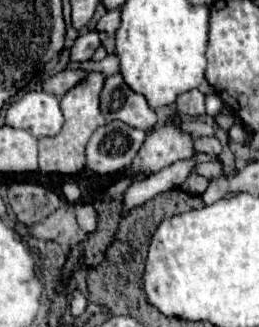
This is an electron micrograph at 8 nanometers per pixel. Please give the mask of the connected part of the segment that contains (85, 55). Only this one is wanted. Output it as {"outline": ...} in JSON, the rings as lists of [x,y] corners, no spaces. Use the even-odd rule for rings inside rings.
{"outline":[[[89,31],[85,35],[79,35],[71,47],[71,61],[75,63],[83,63],[89,61],[95,53],[95,49],[101,45],[99,35],[95,31]]]}

